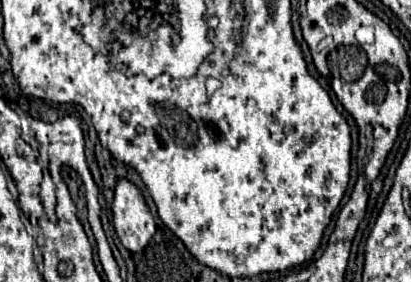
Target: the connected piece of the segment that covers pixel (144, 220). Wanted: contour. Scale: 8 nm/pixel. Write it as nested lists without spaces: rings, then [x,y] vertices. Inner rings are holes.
[[[120,179],[116,185],[112,215],[114,229],[128,251],[142,251],[157,231],[142,193],[126,179]]]

